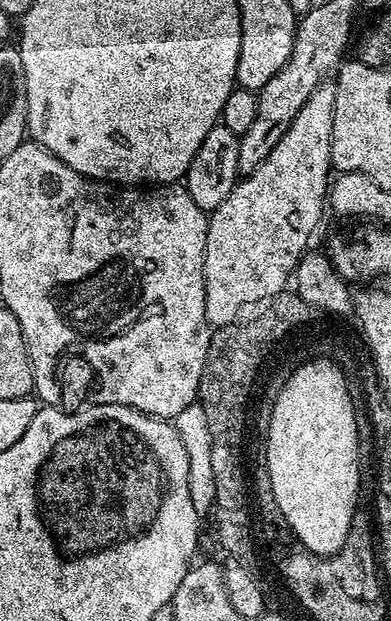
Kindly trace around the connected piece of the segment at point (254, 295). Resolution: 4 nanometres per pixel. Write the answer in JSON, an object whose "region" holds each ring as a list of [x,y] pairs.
{"region":[[[325,80],[321,82],[320,87],[310,96],[310,100],[306,100],[306,104],[298,112],[298,116],[294,116],[294,120],[290,124],[290,128],[286,128],[286,136],[282,136],[282,140],[278,140],[274,152],[270,152],[270,156],[266,156],[266,160],[262,160],[262,164],[258,164],[258,168],[254,168],[254,172],[247,176],[241,177],[237,181],[236,187],[230,192],[230,196],[226,196],[226,200],[222,200],[222,204],[218,209],[211,211],[208,219],[208,235],[206,236],[206,256],[204,257],[204,275],[206,276],[206,316],[208,324],[213,328],[230,325],[241,317],[240,314],[247,306],[252,306],[255,302],[264,304],[275,297],[276,294],[282,293],[289,285],[290,279],[295,275],[296,265],[300,263],[300,257],[309,249],[308,241],[312,238],[312,233],[316,230],[316,225],[320,222],[324,210],[326,214],[326,199],[328,196],[328,187],[330,185],[330,163],[332,161],[332,129],[334,128],[334,100],[336,99],[335,81]]]}

